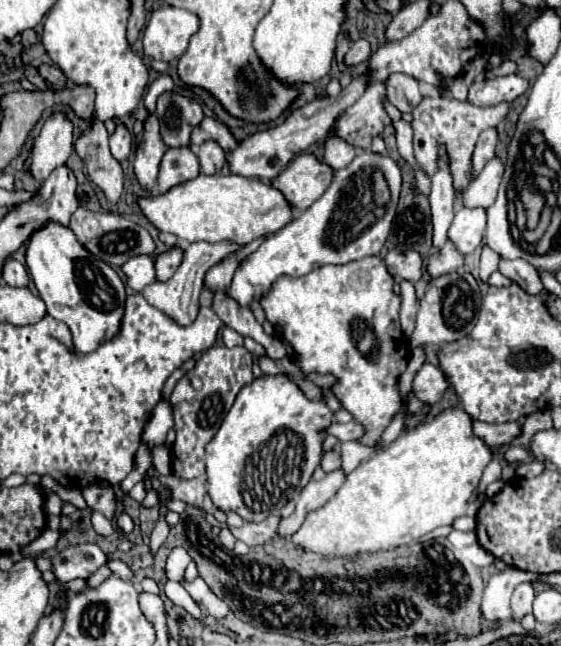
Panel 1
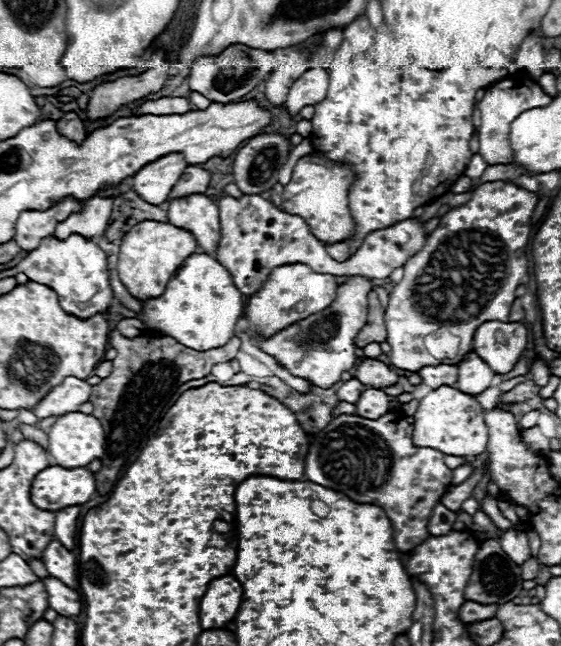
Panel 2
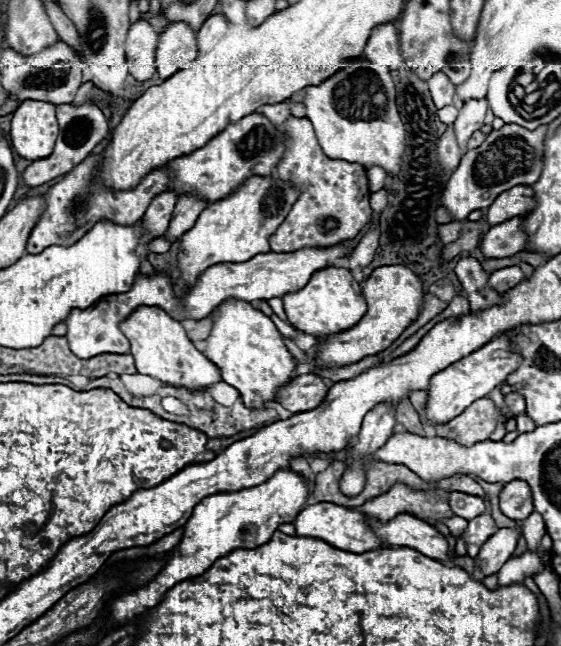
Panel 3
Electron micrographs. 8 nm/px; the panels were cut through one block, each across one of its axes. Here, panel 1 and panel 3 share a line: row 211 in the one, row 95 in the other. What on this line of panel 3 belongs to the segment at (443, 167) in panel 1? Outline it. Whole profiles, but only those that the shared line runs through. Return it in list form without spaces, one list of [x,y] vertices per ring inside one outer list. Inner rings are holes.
[[[434,74],[428,80],[428,86],[430,86],[430,94],[432,94],[432,100],[434,100],[436,108],[444,108],[444,106],[452,104],[454,86],[452,86],[452,82],[444,74]]]

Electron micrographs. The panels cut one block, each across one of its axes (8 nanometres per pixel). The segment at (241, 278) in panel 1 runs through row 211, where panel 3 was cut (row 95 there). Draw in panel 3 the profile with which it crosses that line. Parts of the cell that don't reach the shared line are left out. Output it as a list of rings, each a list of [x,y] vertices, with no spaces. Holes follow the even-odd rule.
[[[352,60],[338,68],[334,76],[304,90],[306,118],[314,124],[326,156],[358,162],[364,168],[380,166],[388,176],[398,176],[406,150],[406,130],[396,106],[396,88],[390,70],[372,70],[366,60]]]

